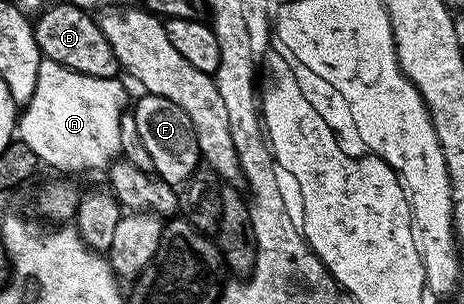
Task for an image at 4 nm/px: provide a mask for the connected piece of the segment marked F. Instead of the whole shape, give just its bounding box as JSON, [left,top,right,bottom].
[134,94,201,185]

